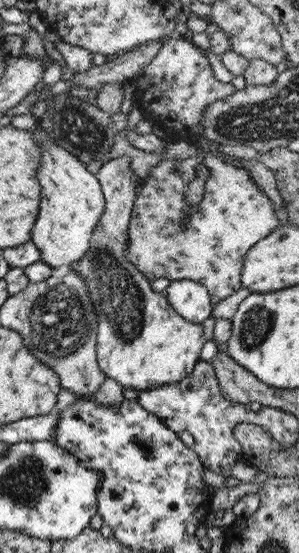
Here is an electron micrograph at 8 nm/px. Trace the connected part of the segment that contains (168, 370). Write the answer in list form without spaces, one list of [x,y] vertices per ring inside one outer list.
[[[123,155],[105,160],[99,167],[95,178],[101,188],[105,208],[92,230],[97,232],[99,241],[90,254],[85,251],[68,269],[83,278],[89,300],[97,312],[95,354],[99,370],[123,389],[138,393],[174,384],[190,374],[199,360],[203,343],[212,338],[215,319],[210,316],[203,324],[187,322],[171,308],[165,296],[151,289],[147,277],[127,261],[127,224],[136,197],[130,160]]]

